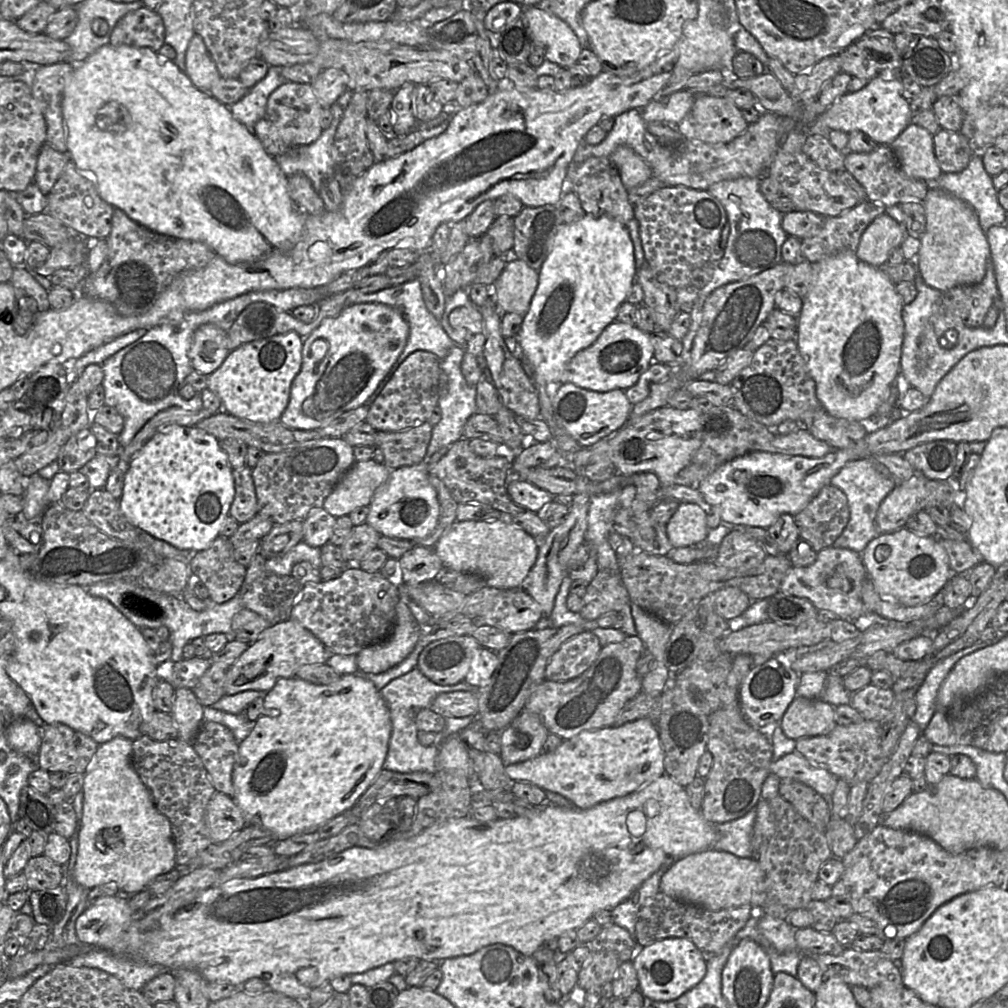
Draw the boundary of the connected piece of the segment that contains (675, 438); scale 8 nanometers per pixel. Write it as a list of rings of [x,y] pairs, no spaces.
[[[671,406],[652,410],[630,419],[611,439],[611,459],[619,474],[634,475],[653,472],[661,487],[675,483],[678,472],[692,459],[702,441],[702,413],[692,408]]]

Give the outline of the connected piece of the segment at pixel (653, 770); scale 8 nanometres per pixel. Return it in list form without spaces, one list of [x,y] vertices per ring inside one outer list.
[[[639,719],[619,727],[582,731],[553,752],[541,753],[524,762],[505,766],[512,782],[536,785],[557,793],[581,810],[640,790],[665,774],[664,751],[657,727],[649,719]]]

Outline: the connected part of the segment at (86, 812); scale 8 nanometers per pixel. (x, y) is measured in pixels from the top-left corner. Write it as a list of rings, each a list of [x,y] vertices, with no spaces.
[[[116,736],[100,744],[84,774],[82,825],[72,877],[77,884],[89,889],[115,882],[120,891],[137,894],[157,876],[176,867],[171,823],[157,809],[150,791],[135,771],[131,761],[132,746],[133,741],[124,736]]]

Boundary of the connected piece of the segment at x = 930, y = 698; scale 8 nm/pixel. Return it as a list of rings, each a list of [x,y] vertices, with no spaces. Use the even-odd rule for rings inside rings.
[[[977,641],[969,647],[959,650],[956,653],[941,659],[927,673],[915,694],[914,698],[916,701],[916,710],[913,717],[910,719],[918,725],[920,729],[920,735],[927,727],[934,712],[936,711],[936,698],[939,687],[952,667],[962,657],[992,644],[992,641]]]

